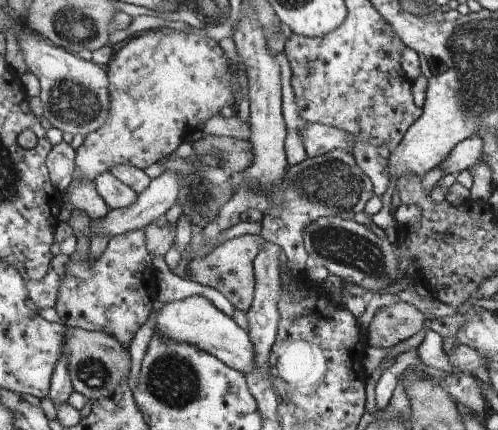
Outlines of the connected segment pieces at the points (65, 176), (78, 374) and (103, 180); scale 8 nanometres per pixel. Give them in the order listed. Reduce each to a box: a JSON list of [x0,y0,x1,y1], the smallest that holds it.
[[48,142,78,194],[65,327,131,402],[95,172,138,210]]

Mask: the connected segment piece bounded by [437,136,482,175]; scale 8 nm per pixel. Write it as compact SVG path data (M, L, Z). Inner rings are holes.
M471 136L458 142L447 155L447 158L437 167L445 169L448 174L457 175L461 170L471 168L482 160L482 140Z

